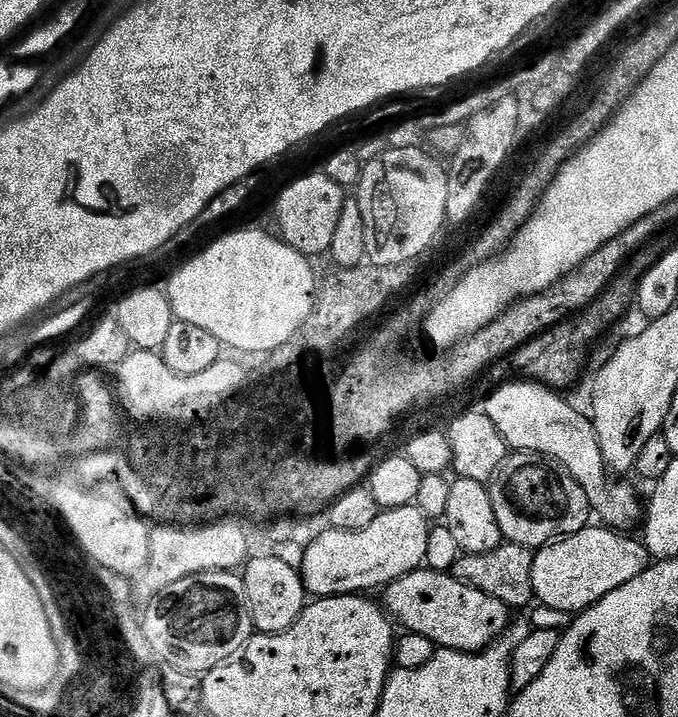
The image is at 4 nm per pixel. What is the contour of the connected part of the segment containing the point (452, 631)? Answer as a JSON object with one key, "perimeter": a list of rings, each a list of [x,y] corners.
{"perimeter":[[[417,570],[383,589],[383,607],[393,621],[401,620],[407,631],[430,638],[437,649],[449,652],[483,652],[492,647],[510,628],[510,609],[498,598],[482,594],[462,582],[458,582],[447,571],[424,572]]]}

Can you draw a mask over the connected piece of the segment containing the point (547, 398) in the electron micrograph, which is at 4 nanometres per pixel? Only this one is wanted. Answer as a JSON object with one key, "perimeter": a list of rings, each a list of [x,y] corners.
{"perimeter":[[[523,378],[515,382],[517,384],[502,385],[485,404],[482,404],[482,411],[488,415],[490,422],[494,422],[494,426],[498,426],[509,449],[518,452],[539,452],[542,456],[551,456],[569,472],[574,482],[578,482],[578,486],[582,486],[582,490],[586,490],[586,498],[590,502],[593,513],[597,517],[601,516],[604,519],[601,521],[607,527],[613,530],[632,530],[635,524],[637,527],[642,520],[642,496],[640,500],[639,494],[624,481],[627,479],[613,478],[606,471],[600,443],[591,419],[585,413],[583,416],[574,405],[567,404],[560,397],[563,395],[559,391],[546,388],[543,384],[533,384]]]}

